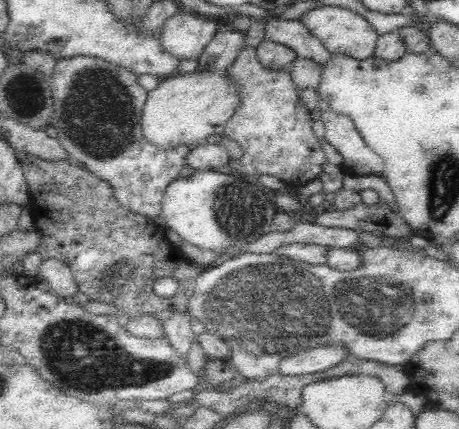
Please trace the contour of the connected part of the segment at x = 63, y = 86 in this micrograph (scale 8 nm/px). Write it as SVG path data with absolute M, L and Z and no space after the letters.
M88 56L57 61L50 82L53 99L51 125L57 130L57 140L68 159L82 165L93 176L108 183L114 199L123 209L153 220L160 217L165 190L176 179L181 169L185 168L185 156L191 147L177 145L170 150L159 149L142 136L141 113L147 92L136 82L137 75L119 65Z

